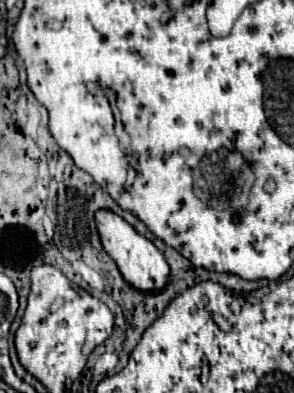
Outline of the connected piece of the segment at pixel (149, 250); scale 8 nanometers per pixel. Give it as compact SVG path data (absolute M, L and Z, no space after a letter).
M97 211L95 223L97 223L99 235L101 235L103 249L117 263L123 279L131 287L137 287L139 291L163 291L165 289L165 283L169 283L169 265L167 265L163 253L149 239L139 235L129 223L125 223L119 215L115 215L111 211Z

